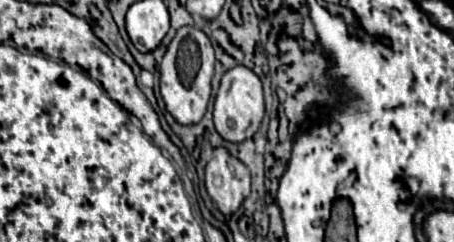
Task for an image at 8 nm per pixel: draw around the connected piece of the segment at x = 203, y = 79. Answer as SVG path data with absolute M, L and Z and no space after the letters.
M181 27L169 43L161 63L161 97L167 111L175 117L179 125L195 125L203 119L211 97L213 65L215 51L209 37L197 27Z

